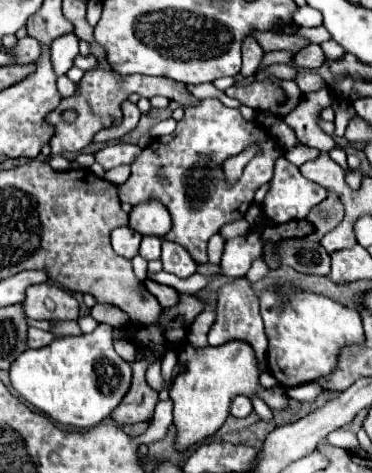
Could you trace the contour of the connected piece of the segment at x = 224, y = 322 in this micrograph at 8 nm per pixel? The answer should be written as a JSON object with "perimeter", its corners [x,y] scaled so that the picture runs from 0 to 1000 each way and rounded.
{"perimeter":[[[664,586],[621,590],[583,619],[578,683],[567,687],[567,700],[562,700],[562,729],[594,729],[594,725],[626,721],[626,717],[653,717],[653,721],[675,725],[680,738],[691,742],[691,759],[696,759],[702,776],[707,780],[718,776],[718,767],[712,767],[718,712],[712,712],[707,679],[702,679],[702,662],[696,662],[696,628],[685,624],[685,615],[680,615],[680,607],[675,607]]]}

